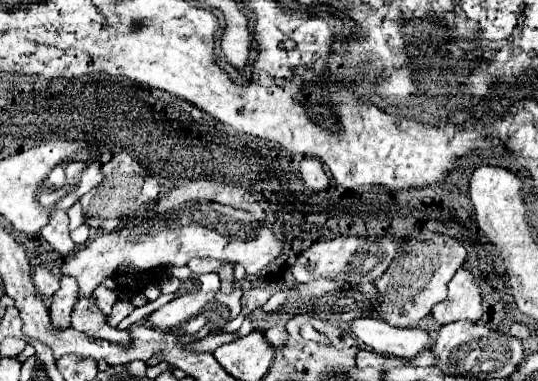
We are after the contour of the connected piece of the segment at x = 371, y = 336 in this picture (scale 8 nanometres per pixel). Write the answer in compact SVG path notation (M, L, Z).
M359 317L349 325L351 333L369 349L411 359L429 347L431 335L423 329L397 329L385 321Z

